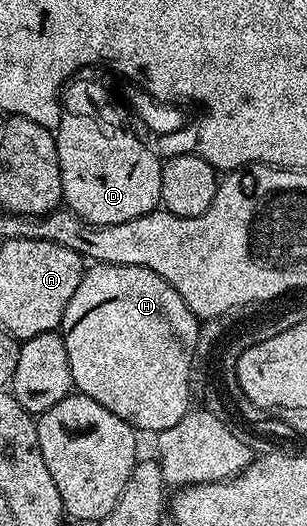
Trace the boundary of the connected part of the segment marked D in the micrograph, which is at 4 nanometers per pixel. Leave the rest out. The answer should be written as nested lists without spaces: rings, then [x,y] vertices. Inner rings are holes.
[[[79,78],[69,81],[63,91],[60,125],[54,131],[62,176],[63,205],[91,226],[126,224],[126,220],[146,216],[161,205],[161,159],[151,145],[147,146],[134,131],[124,127],[119,112],[112,107],[107,92],[98,83],[88,78]]]

